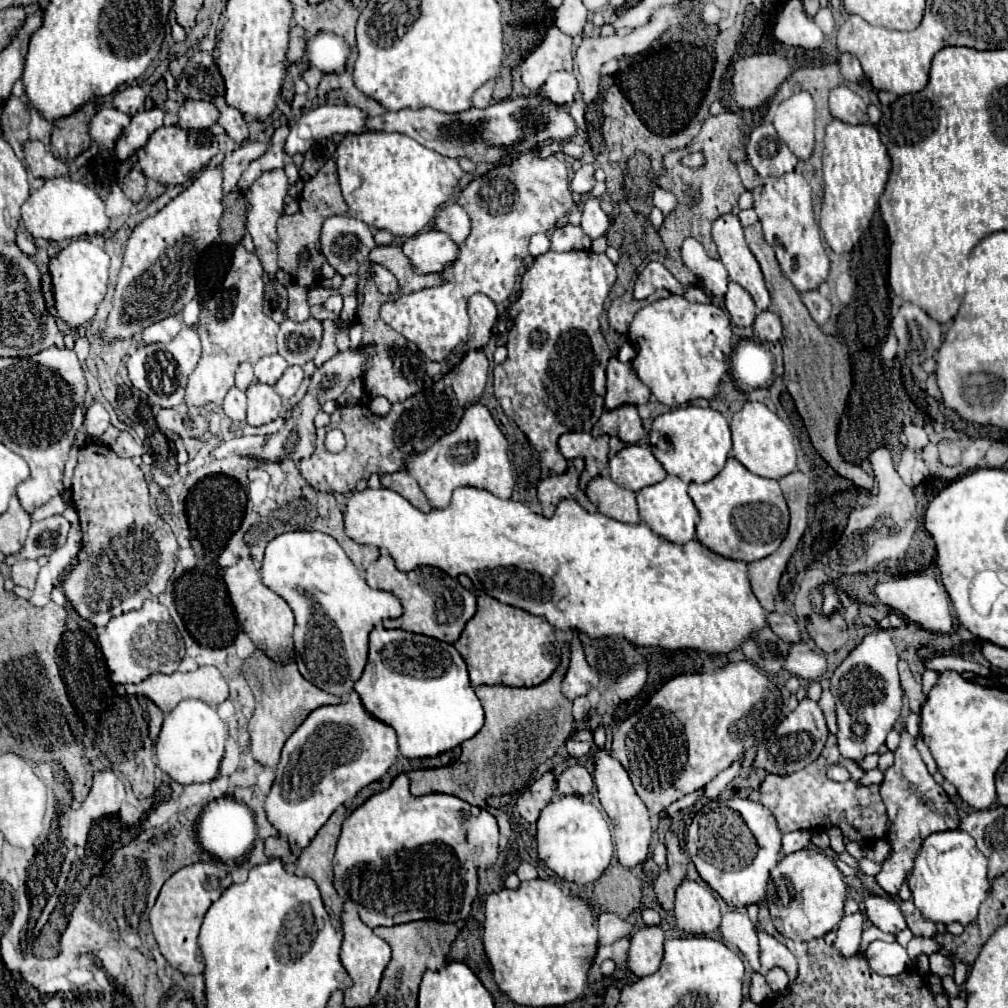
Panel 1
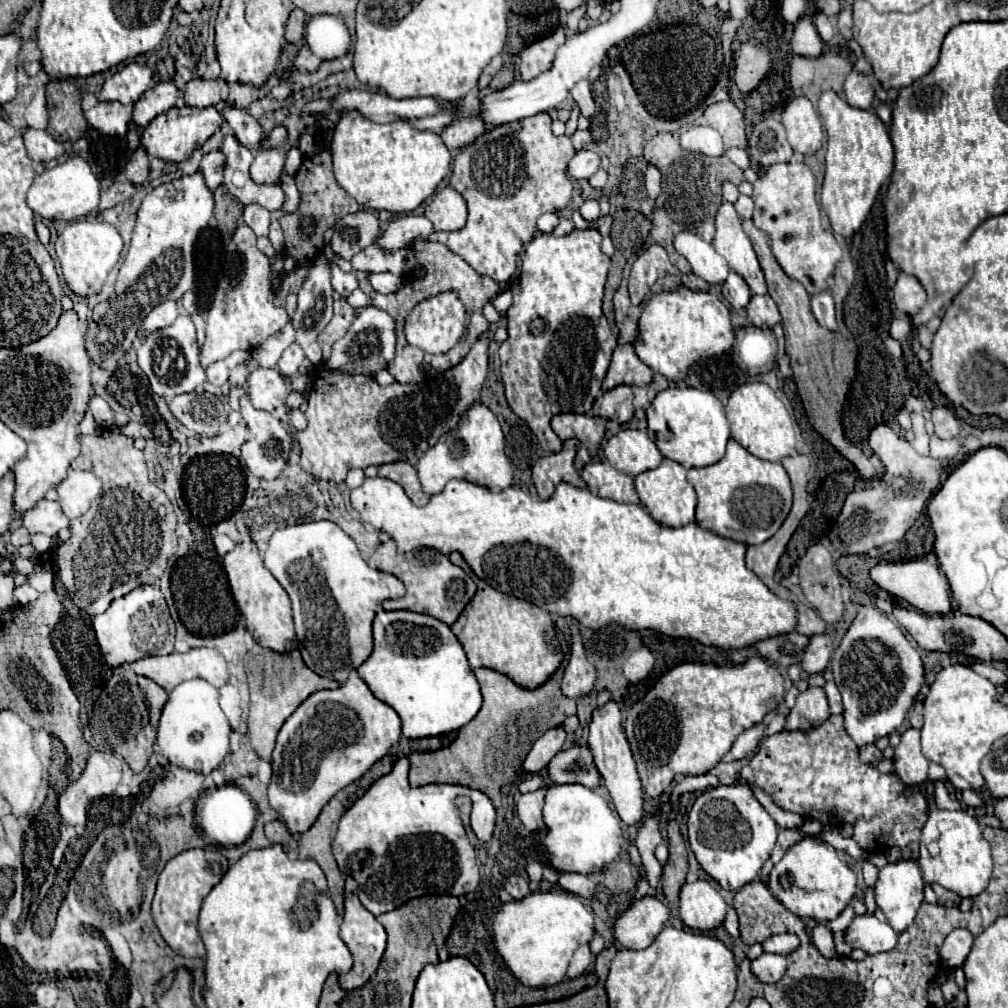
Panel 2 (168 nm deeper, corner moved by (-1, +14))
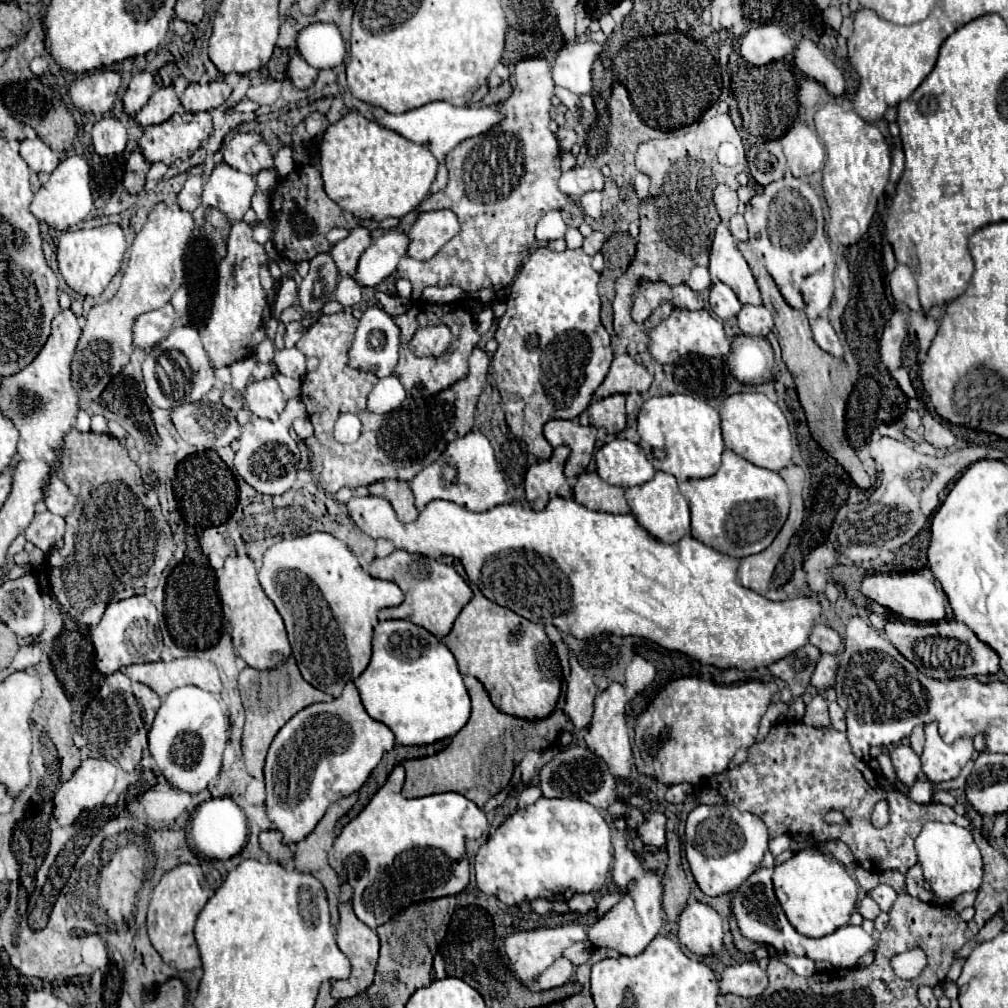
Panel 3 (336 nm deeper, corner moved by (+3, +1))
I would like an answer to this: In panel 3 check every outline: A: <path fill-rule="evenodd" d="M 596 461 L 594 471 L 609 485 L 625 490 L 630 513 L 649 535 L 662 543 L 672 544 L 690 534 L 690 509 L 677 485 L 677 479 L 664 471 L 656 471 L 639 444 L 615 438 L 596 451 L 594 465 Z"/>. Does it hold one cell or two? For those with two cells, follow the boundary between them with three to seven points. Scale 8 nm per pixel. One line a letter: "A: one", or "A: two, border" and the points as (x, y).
A: two, border (656, 471), (649, 480), (641, 484), (629, 486), (625, 490)

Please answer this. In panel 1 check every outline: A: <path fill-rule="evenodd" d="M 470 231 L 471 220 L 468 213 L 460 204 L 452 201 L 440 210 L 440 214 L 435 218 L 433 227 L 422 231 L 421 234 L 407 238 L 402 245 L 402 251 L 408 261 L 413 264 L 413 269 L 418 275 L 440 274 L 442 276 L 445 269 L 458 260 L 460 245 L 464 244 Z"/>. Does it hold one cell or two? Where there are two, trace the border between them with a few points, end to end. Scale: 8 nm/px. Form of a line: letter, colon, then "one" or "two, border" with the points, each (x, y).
A: two, border (432, 227), (444, 231), (459, 245)

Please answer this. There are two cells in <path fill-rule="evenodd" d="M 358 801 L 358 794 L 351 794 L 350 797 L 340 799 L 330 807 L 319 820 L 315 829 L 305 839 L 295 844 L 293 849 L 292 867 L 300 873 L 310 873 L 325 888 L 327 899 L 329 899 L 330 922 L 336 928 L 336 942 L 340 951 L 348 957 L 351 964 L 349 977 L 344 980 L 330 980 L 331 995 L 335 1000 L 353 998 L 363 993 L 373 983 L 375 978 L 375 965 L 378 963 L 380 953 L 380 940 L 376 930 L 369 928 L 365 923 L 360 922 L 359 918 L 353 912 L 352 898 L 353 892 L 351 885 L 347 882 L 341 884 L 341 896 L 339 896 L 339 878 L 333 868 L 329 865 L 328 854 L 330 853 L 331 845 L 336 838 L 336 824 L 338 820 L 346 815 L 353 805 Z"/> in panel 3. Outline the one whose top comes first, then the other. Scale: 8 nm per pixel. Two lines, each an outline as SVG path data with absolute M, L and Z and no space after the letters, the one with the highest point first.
M356 793L331 804L331 806L328 807L327 812L325 812L325 815L323 815L322 819L317 823L315 829L313 829L312 833L307 835L302 841L299 841L299 843L295 844L293 849L292 867L300 873L310 873L323 884L327 899L329 899L330 922L335 928L337 928L340 920L340 913L338 912L340 877L337 877L337 874L335 874L335 871L333 871L333 868L329 865L328 854L330 853L331 845L333 845L336 838L335 828L338 820L343 815L346 815L347 811L349 811L353 805L356 805L355 803L357 801L358 794Z
M347 882L341 884L341 896L339 898L338 912L340 913L339 924L335 930L336 942L340 951L348 957L351 964L349 977L344 980L330 980L331 995L335 1000L353 998L363 993L373 983L375 978L375 965L378 963L380 953L380 940L376 930L369 928L365 923L360 922L353 912L352 898L353 892L351 885Z

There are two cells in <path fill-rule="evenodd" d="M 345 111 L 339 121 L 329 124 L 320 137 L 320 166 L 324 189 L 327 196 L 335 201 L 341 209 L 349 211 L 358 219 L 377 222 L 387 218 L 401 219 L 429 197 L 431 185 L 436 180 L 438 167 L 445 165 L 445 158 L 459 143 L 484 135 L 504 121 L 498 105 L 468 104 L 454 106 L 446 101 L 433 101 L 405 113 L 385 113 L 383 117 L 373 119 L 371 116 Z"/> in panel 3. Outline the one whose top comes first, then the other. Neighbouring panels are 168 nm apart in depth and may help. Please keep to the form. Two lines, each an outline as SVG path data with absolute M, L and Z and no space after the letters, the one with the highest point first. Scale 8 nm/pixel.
M433 101L423 104L419 108L411 109L411 111L405 111L405 113L385 113L383 117L377 117L374 121L416 145L427 147L437 158L437 162L440 165L445 165L447 154L459 143L462 143L465 139L470 139L470 137L486 134L493 127L501 124L504 118L498 105L470 103L463 106L454 106L446 103L446 101Z
M345 111L339 121L329 124L320 137L320 166L324 189L327 196L335 201L341 209L349 211L358 219L369 219L377 222L387 218L401 219L429 197L431 185L436 180L437 158L427 147L416 145L386 127L378 125L373 117Z

